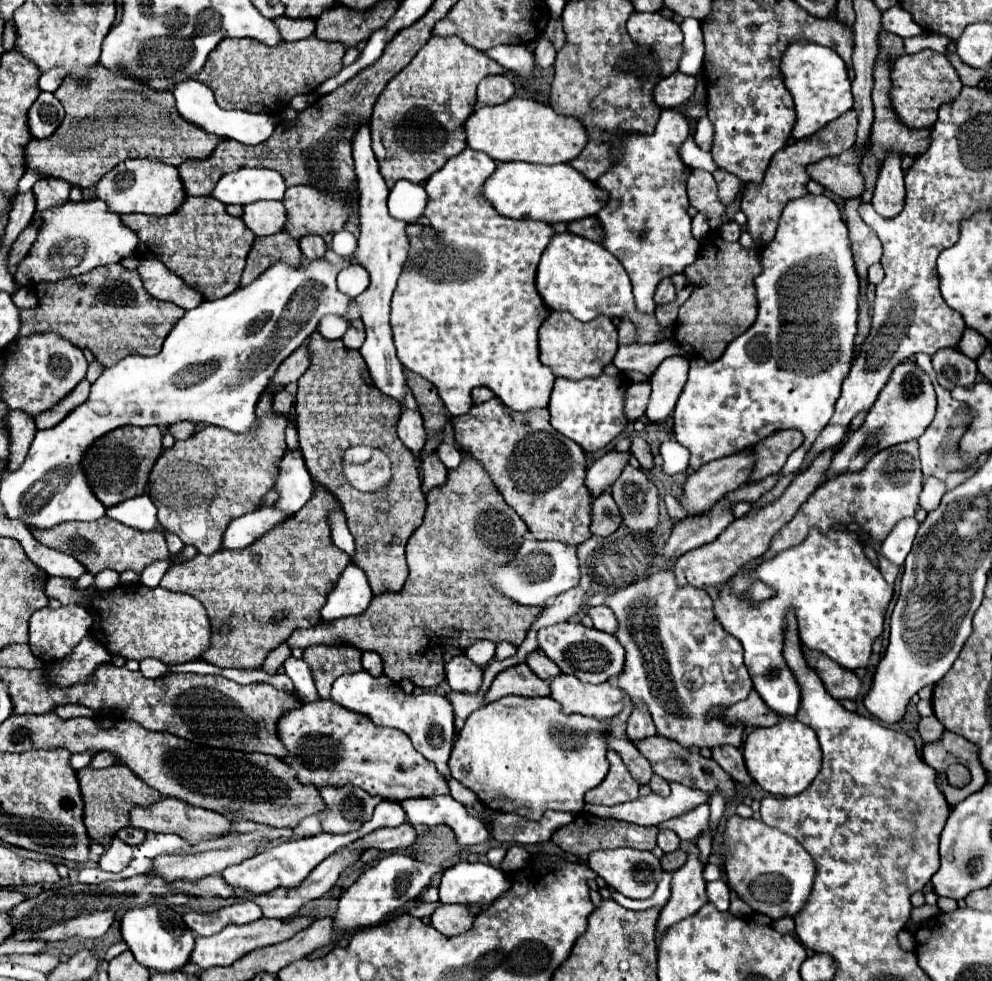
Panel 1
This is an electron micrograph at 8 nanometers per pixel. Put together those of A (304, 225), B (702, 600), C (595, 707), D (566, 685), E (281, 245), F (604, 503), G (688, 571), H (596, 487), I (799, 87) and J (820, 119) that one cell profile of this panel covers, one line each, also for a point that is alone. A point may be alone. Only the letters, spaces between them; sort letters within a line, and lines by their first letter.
A
B
C D
E
F
G
H
I J

